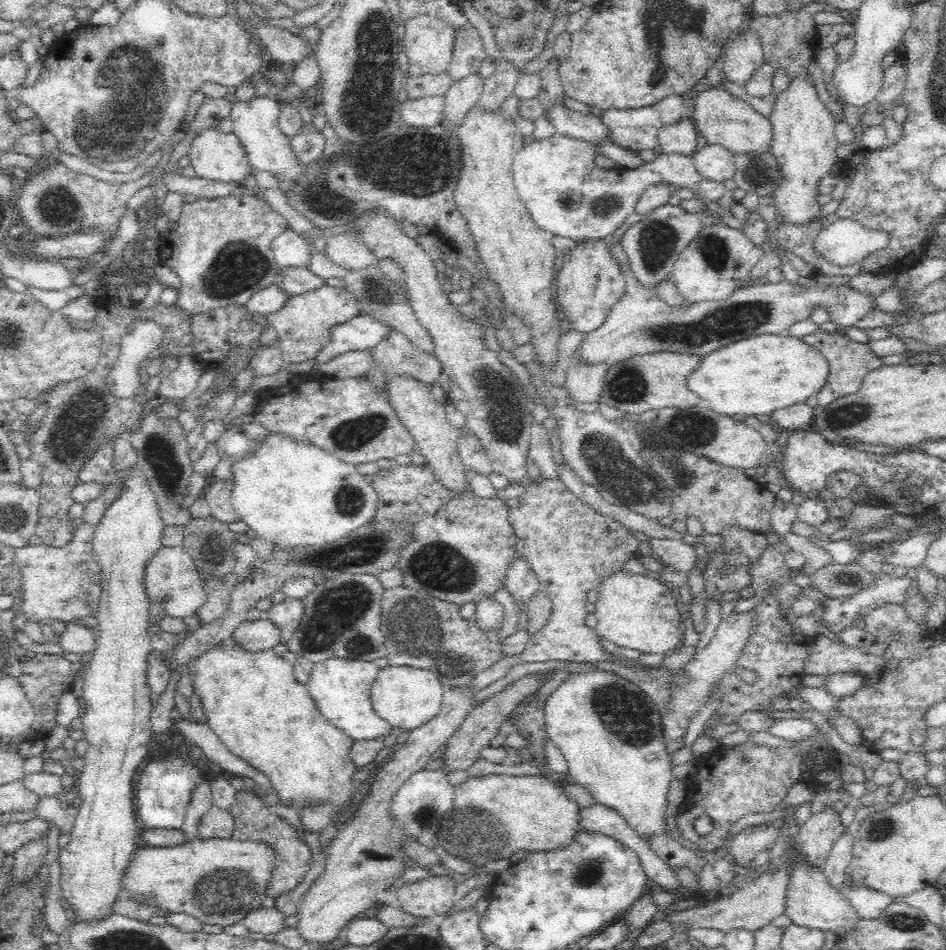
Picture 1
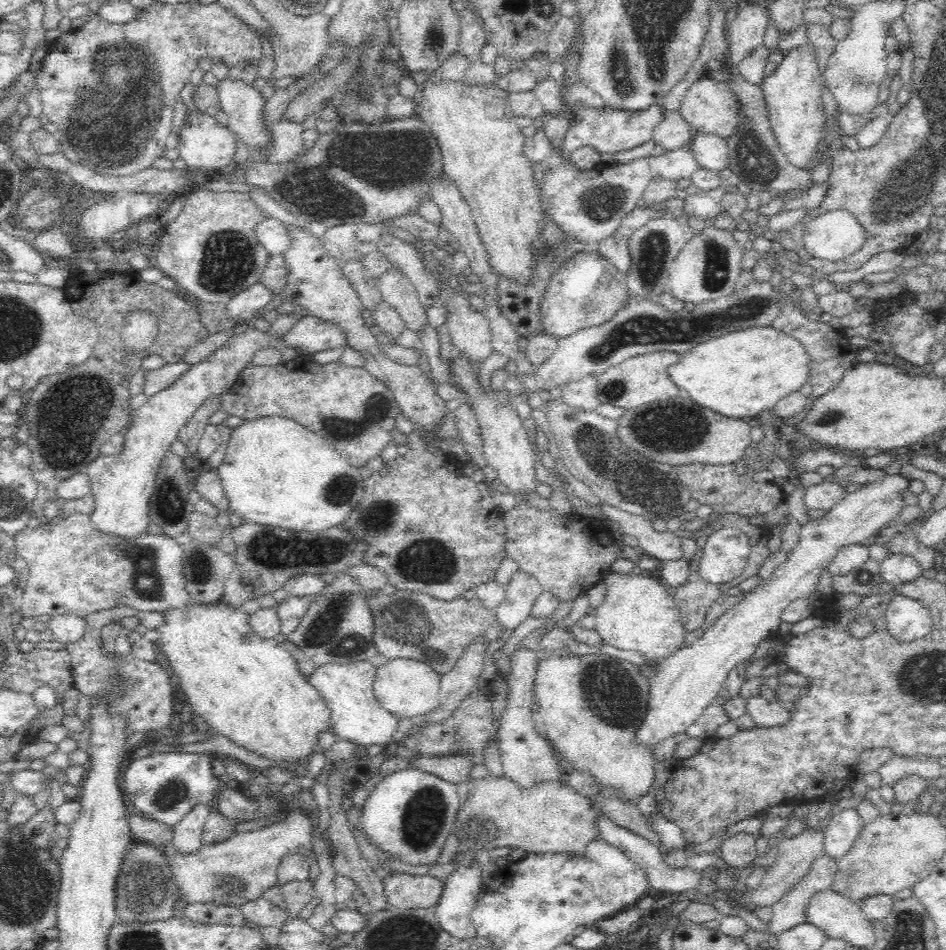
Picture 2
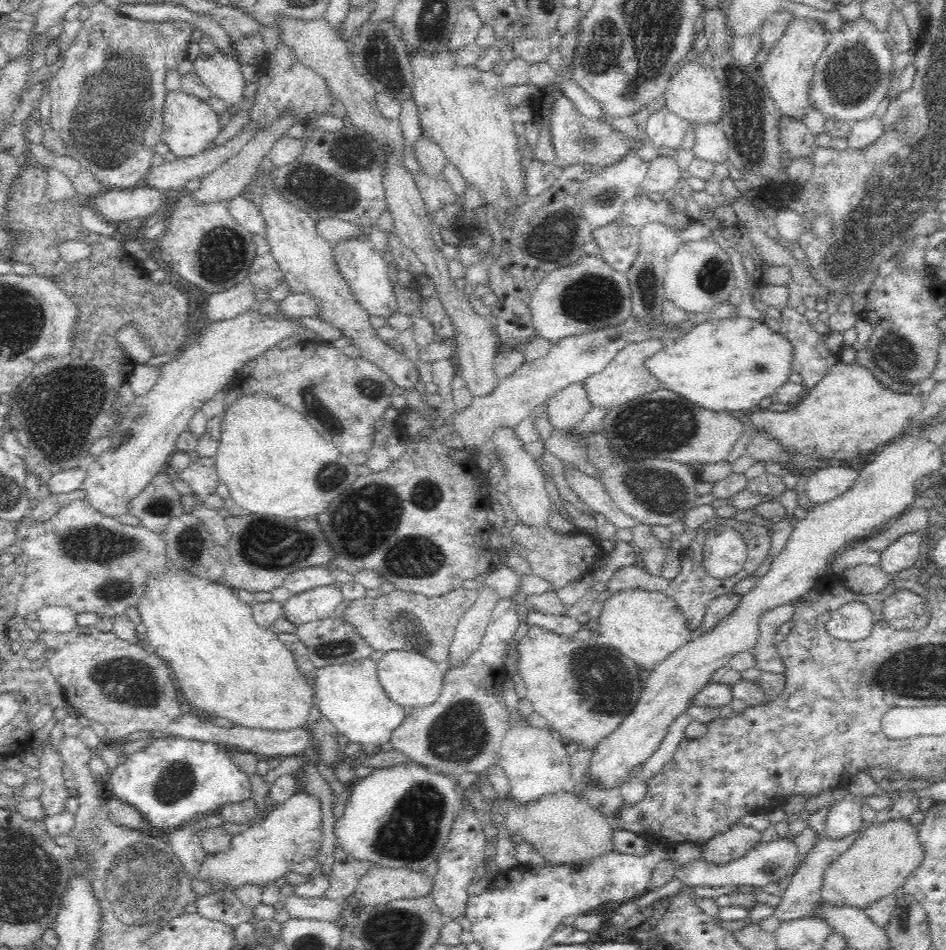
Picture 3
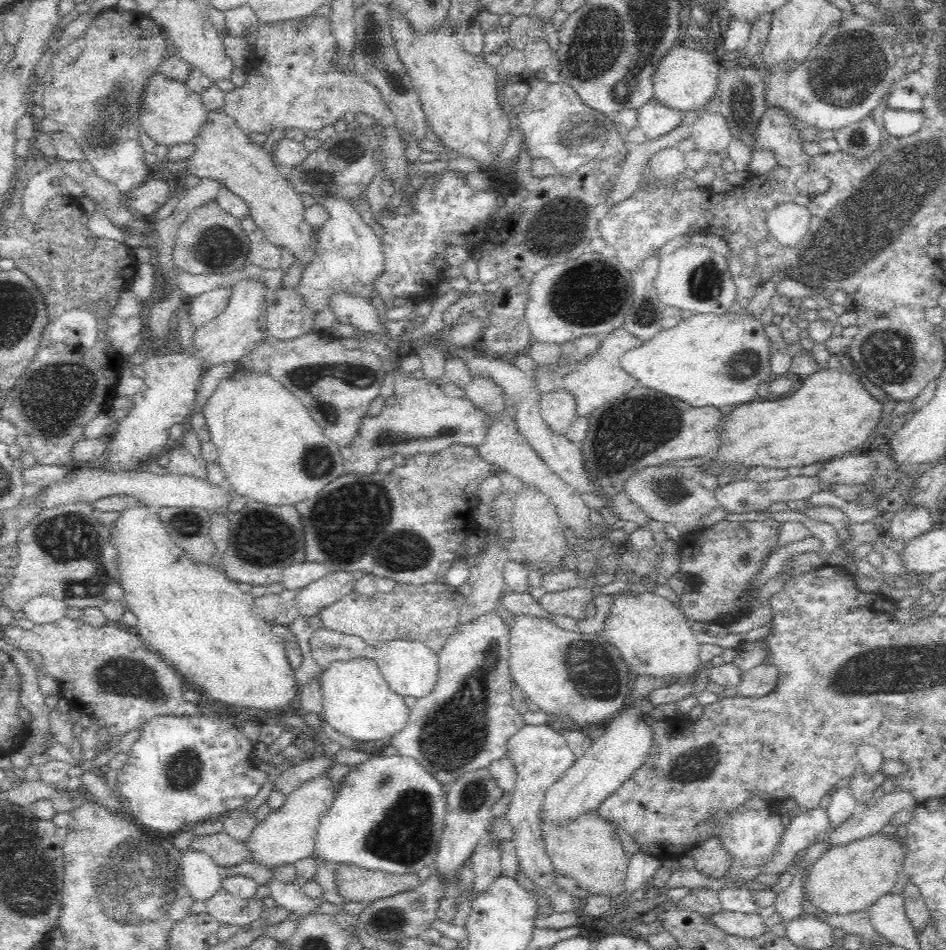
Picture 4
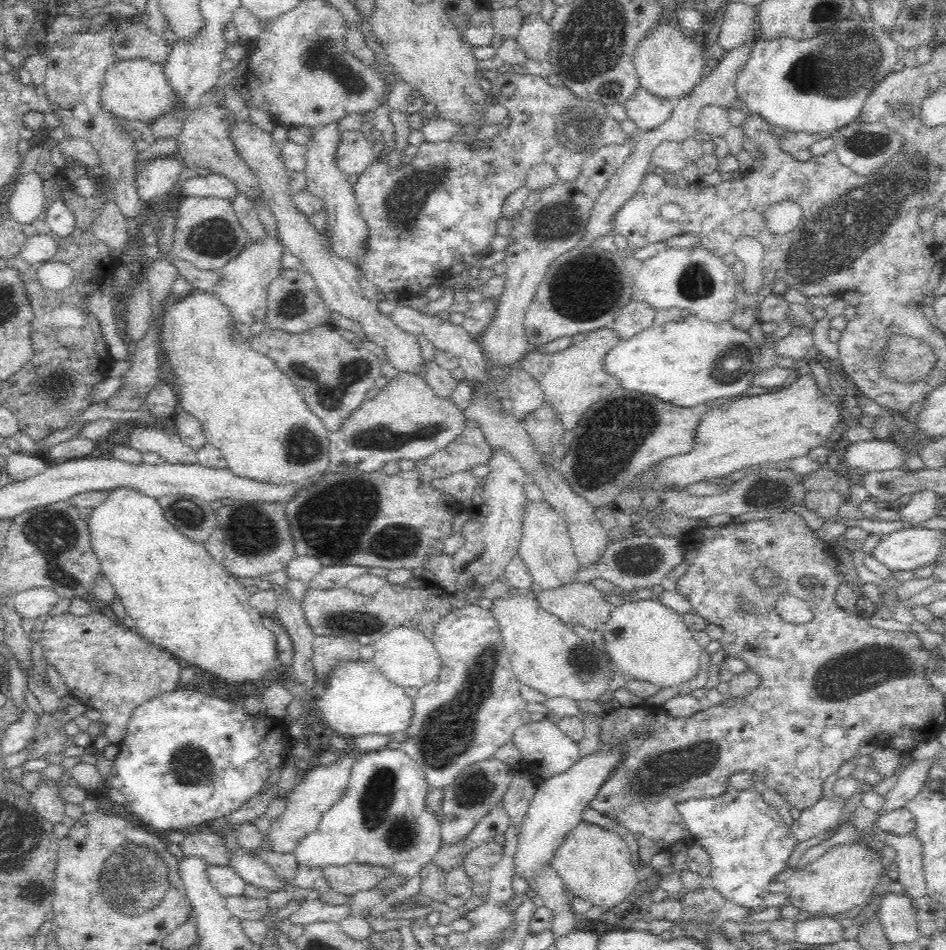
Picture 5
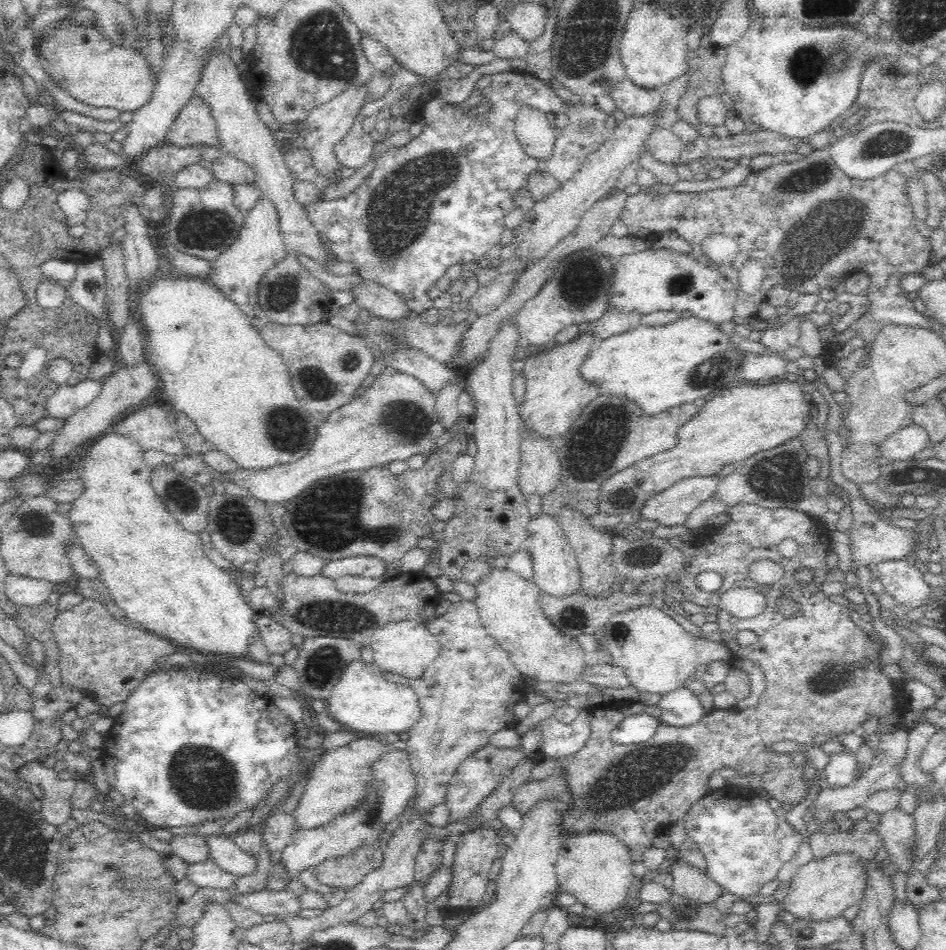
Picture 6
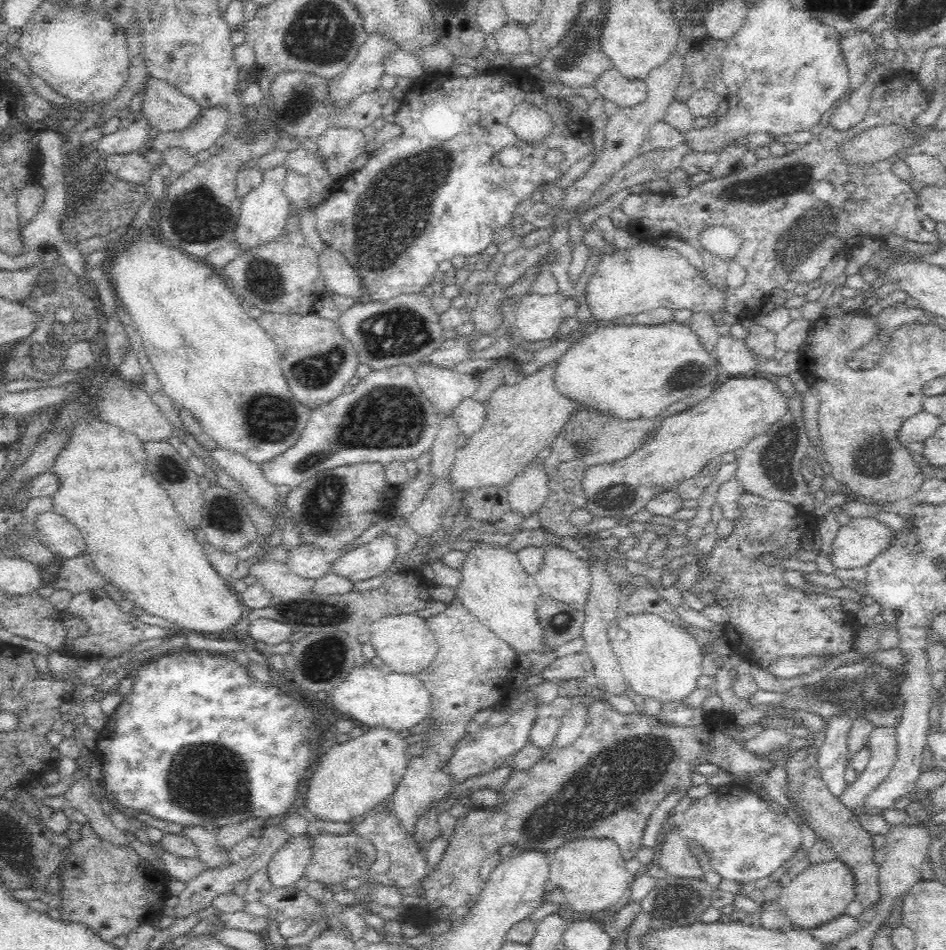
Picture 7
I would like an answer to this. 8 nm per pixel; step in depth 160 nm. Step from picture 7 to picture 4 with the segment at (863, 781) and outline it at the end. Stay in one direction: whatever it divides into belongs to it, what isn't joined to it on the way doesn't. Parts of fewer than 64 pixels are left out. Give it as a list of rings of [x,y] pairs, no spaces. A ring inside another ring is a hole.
[[[824,803],[808,811],[792,813],[790,823],[782,834],[780,847],[776,850],[774,858],[766,864],[764,873],[783,874],[799,850],[809,848],[818,836],[824,836],[827,831],[828,813]]]

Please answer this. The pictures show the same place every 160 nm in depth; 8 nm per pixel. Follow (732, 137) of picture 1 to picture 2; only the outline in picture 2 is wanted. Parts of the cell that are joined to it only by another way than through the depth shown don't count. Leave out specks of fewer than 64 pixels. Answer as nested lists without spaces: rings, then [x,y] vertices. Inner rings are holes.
[[[707,72],[698,77],[698,80],[692,82],[690,88],[685,90],[678,111],[682,118],[691,126],[691,130],[694,133],[715,134],[726,140],[732,133],[735,133],[739,123],[739,104],[737,104],[737,100],[731,93],[729,86],[722,81],[713,79]]]

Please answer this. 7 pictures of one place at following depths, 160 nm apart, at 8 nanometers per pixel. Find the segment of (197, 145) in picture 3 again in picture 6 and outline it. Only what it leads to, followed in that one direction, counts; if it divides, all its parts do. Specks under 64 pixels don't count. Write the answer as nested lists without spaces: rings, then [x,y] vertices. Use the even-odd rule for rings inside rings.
[[[70,17],[60,20],[53,27],[44,29],[40,40],[35,40],[34,48],[38,62],[43,64],[46,74],[57,87],[61,87],[72,98],[94,106],[94,108],[116,108],[120,112],[134,112],[144,103],[149,101],[152,96],[156,76],[152,73],[150,63],[144,53],[134,50],[132,47],[126,47],[122,44],[114,44],[102,31],[101,27],[82,26],[72,24]]]

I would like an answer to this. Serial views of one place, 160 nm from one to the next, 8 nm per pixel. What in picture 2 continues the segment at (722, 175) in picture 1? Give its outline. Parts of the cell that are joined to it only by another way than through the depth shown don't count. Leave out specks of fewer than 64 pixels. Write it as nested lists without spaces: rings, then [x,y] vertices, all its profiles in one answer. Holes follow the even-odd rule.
[[[695,132],[690,149],[700,168],[718,173],[729,166],[729,146],[722,137]]]

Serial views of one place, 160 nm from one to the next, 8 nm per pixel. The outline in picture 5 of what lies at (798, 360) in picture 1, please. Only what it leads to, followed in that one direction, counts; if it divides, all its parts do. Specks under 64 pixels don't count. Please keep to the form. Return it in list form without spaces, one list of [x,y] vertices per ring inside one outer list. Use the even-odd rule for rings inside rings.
[[[695,315],[687,316],[676,322],[668,322],[663,326],[653,325],[651,328],[618,342],[612,350],[606,352],[601,368],[610,376],[614,376],[620,388],[628,392],[640,392],[654,396],[662,402],[670,402],[674,406],[696,406],[700,402],[710,402],[716,398],[734,398],[736,394],[744,394],[758,370],[760,347],[748,332],[739,330],[732,320],[722,323],[710,323]]]

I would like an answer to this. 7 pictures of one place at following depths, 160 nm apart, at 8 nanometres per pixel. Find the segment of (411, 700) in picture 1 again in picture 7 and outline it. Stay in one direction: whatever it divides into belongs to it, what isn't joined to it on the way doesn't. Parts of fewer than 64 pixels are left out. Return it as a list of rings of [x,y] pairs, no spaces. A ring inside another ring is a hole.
[[[412,614],[384,615],[369,624],[369,640],[376,656],[392,670],[400,674],[416,674],[428,668],[438,652],[432,631],[422,617]]]

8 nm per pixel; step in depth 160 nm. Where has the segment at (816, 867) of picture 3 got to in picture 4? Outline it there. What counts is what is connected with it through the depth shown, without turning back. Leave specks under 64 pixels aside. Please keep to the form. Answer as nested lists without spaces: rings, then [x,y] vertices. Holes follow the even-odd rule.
[[[895,787],[892,792],[884,793],[871,808],[860,808],[838,828],[829,830],[826,833],[828,849],[879,834],[880,830],[884,828],[884,824],[890,822],[896,813],[905,809],[914,810],[917,804],[910,791],[902,789],[902,787]]]

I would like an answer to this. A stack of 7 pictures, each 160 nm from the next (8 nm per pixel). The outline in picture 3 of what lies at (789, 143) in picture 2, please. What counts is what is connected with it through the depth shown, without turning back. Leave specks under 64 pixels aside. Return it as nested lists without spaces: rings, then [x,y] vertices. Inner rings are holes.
[[[794,15],[788,23],[787,29],[768,51],[766,61],[757,67],[764,79],[766,88],[774,104],[780,111],[780,116],[788,115],[802,120],[803,116],[812,110],[807,102],[809,78],[813,73],[813,66],[827,45],[831,32],[824,27],[820,19]]]

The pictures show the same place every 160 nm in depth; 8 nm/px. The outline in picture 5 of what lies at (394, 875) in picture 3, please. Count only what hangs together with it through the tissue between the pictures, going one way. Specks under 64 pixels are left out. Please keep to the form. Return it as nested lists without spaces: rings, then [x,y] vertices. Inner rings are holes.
[[[349,862],[346,866],[325,866],[323,868],[323,875],[330,888],[346,896],[372,888],[390,873],[391,870],[388,867],[376,865],[376,863]]]

